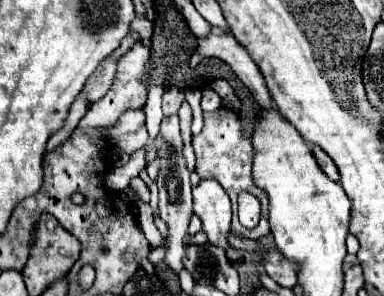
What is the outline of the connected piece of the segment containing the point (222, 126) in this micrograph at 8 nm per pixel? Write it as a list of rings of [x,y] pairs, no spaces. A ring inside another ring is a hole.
[[[222,107],[214,113],[204,113],[204,127],[202,127],[202,133],[196,135],[192,139],[192,147],[196,151],[196,173],[200,175],[200,179],[206,179],[206,177],[212,177],[212,179],[218,179],[218,183],[224,187],[224,191],[228,193],[230,197],[233,217],[231,224],[231,231],[242,235],[242,237],[248,237],[248,239],[260,239],[264,235],[270,233],[270,227],[268,227],[268,197],[262,189],[258,189],[252,181],[252,159],[254,159],[254,149],[252,149],[252,141],[244,137],[242,133],[242,123],[240,123],[240,117],[236,117],[234,111]],[[242,191],[248,191],[248,193],[254,193],[256,199],[260,201],[262,205],[262,217],[260,217],[260,223],[254,227],[254,229],[246,229],[240,225],[238,219],[238,195]]]

